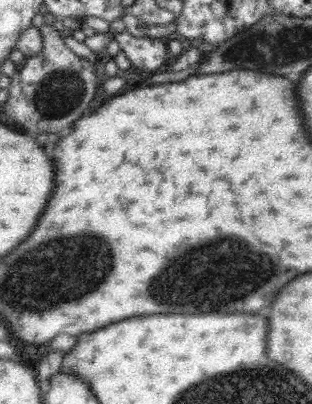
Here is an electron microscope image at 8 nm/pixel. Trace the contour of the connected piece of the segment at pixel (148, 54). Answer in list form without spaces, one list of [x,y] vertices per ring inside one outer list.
[[[125,30],[113,33],[113,38],[119,43],[125,58],[142,72],[155,72],[166,67],[170,61],[168,51],[159,38],[138,38]]]

